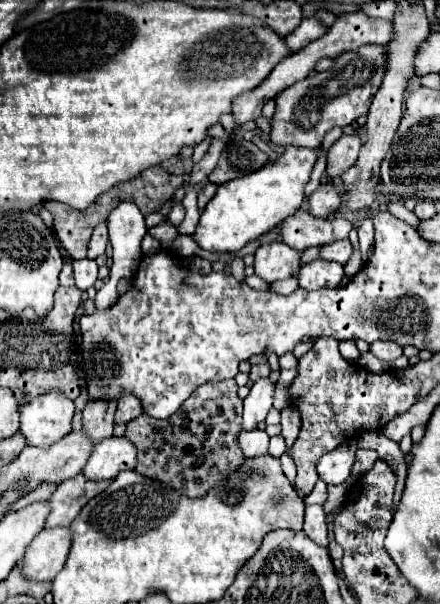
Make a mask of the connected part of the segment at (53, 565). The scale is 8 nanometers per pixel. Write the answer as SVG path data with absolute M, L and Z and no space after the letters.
M67 526L47 528L35 536L31 546L25 550L23 574L29 580L47 582L57 576L65 566L71 548L71 532Z

